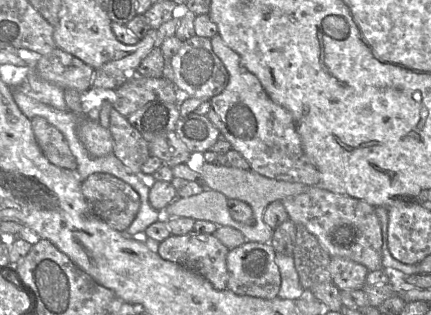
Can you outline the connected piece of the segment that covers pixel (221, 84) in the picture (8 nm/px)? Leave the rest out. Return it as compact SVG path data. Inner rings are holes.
M194 35L182 43L179 51L170 61L171 81L182 97L192 97L210 101L220 94L228 84L229 74L223 62L215 54L211 40Z

